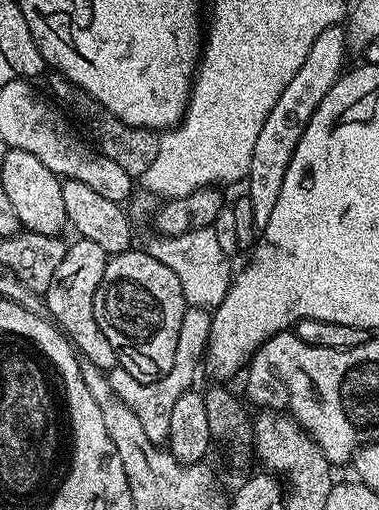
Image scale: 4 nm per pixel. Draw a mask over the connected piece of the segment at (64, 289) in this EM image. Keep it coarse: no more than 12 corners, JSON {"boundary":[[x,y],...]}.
{"boundary":[[74,240],[43,309],[84,360],[118,368],[95,320],[107,254]]}

